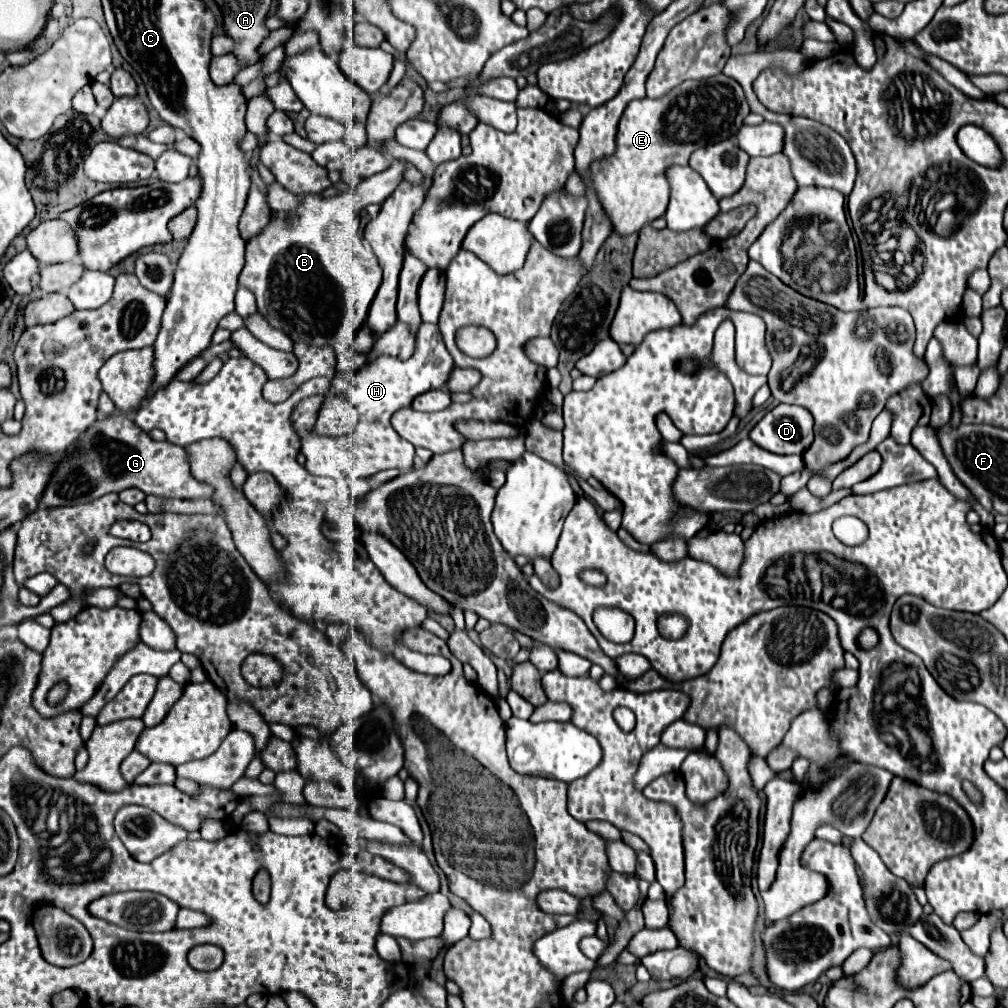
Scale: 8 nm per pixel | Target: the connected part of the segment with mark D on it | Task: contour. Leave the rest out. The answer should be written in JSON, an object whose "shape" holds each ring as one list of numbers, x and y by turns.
{"shape":[[778,405,762,417,748,437,762,449,778,455,802,455,814,441,812,415,798,405]]}

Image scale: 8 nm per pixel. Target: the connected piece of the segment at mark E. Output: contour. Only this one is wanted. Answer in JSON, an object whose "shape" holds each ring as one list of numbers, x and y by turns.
{"shape":[[722,73,700,81,686,81,660,99,644,97,632,101,618,123,616,151,590,165,592,189,612,221,612,231,626,237,662,217,670,197,664,169,668,165,688,165,688,157,698,147,734,137,748,113,750,107,742,87]]}

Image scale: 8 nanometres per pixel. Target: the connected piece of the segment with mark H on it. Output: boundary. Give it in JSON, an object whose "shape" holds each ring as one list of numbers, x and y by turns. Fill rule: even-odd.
{"shape":[[422,323,420,335,416,339,414,355,408,361,396,361,392,357,378,357,372,363,366,363,360,371,350,375,336,375,332,379,332,393,350,401,358,411,358,425,352,433,340,437,326,437,312,433,316,425,316,417,324,397,308,397,300,401,292,411,292,425,300,435,300,451,306,455,306,469,312,475,326,475,340,479,368,479,370,475,384,469,400,469,410,471,414,467,414,447,404,441,390,425,390,417,400,407,408,407,412,399,430,389,440,389,446,385,450,371,454,367,454,359,448,355,448,349,442,341,442,333,438,325]]}

